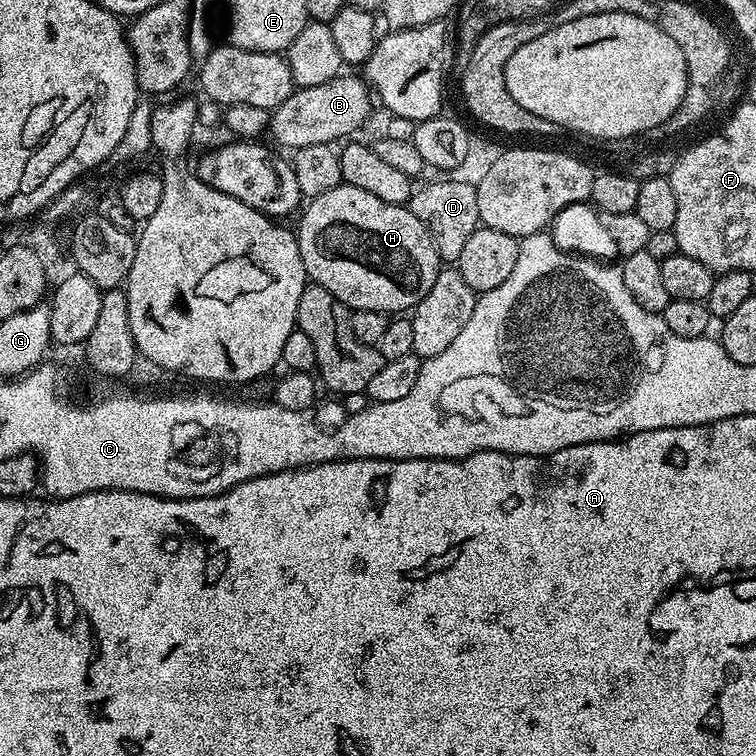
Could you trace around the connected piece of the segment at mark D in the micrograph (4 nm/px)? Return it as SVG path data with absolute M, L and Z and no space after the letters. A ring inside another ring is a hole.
M440 178L444 180L432 180L415 189L412 199L408 201L407 208L426 226L434 246L438 250L441 261L445 265L455 265L457 258L462 254L470 234L481 227L478 214L478 194L476 184L468 180L448 180L452 178Z

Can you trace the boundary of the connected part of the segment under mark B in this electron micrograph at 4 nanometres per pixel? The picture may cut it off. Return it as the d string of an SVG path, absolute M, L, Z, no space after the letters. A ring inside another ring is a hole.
M341 74L335 76L333 80L330 82L322 82L318 86L310 86L309 88L296 88L290 94L290 98L286 98L286 102L282 102L276 108L271 109L270 119L266 125L267 131L270 133L272 131L272 136L277 140L278 143L281 144L282 147L288 148L287 150L295 150L298 148L305 148L306 146L314 146L315 144L332 144L333 142L337 142L336 140L343 141L345 138L343 136L348 136L351 132L356 132L360 127L363 126L364 123L368 120L368 111L371 110L372 104L374 108L374 100L370 95L370 88L367 83L359 75L356 76L347 76L347 74Z

